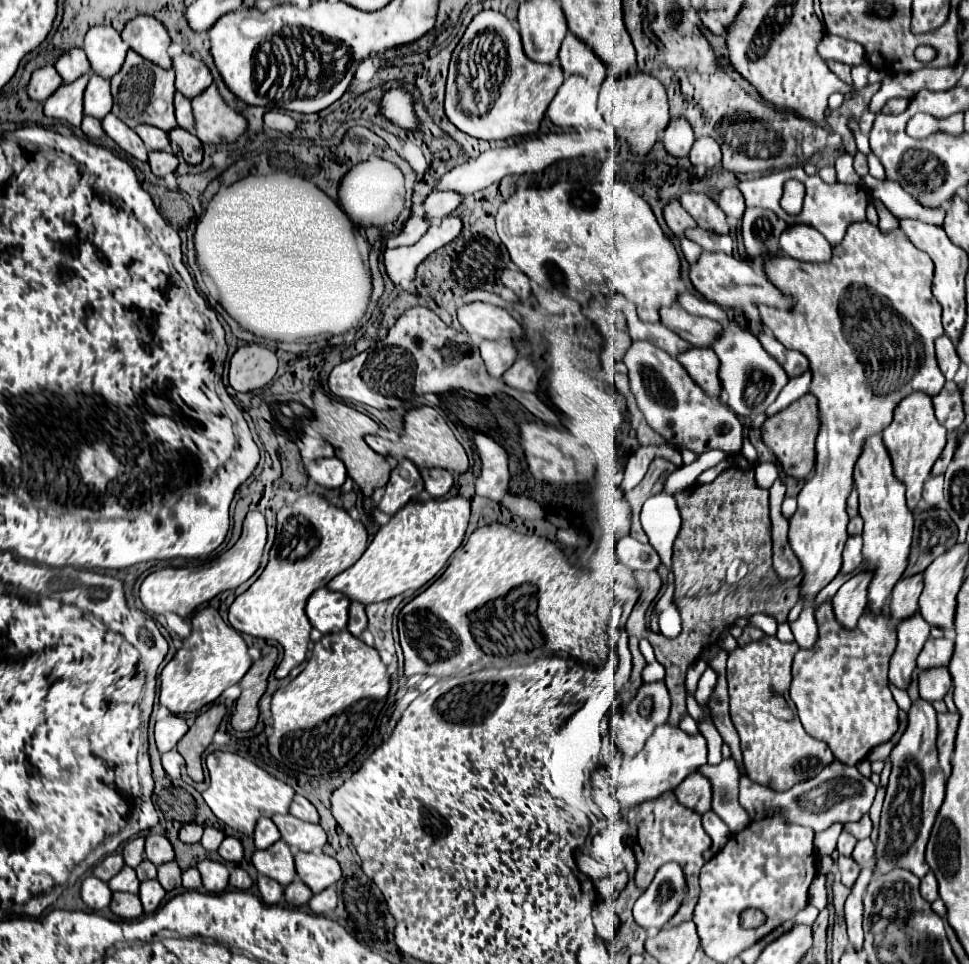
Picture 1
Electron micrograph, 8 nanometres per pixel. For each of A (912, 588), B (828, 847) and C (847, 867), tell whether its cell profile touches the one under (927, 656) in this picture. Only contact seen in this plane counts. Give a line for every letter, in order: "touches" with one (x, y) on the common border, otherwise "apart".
A: apart
B: apart
C: apart

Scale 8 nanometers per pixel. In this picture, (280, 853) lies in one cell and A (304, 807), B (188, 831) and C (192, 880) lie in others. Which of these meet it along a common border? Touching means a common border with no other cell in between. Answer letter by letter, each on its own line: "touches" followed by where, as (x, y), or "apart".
A: apart
B: apart
C: apart

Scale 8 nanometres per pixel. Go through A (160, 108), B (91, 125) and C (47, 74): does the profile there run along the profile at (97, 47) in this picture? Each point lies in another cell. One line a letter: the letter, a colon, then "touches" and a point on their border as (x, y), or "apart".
A: touches (121, 64)
B: apart
C: apart

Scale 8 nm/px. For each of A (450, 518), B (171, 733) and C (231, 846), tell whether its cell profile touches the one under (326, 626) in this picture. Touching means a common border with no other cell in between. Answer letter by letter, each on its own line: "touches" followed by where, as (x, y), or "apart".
A: touches (339, 592)
B: apart
C: apart

